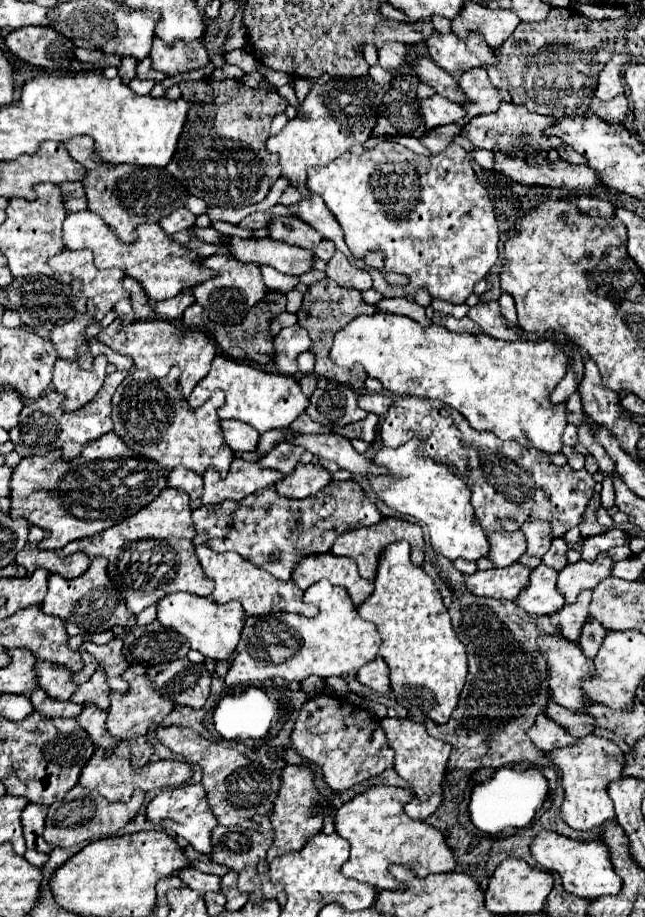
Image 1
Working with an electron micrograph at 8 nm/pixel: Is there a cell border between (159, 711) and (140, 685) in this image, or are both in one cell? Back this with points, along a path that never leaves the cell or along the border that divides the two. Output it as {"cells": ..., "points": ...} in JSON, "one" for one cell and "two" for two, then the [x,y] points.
{"cells":"one","points":[[154,697]]}

